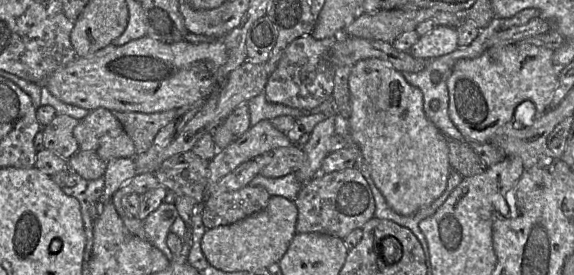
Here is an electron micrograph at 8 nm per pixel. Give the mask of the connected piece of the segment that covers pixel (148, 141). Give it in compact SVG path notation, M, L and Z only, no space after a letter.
M176 110L154 113L112 111L112 113L132 139L136 154L142 154L151 147L159 130L174 118Z

